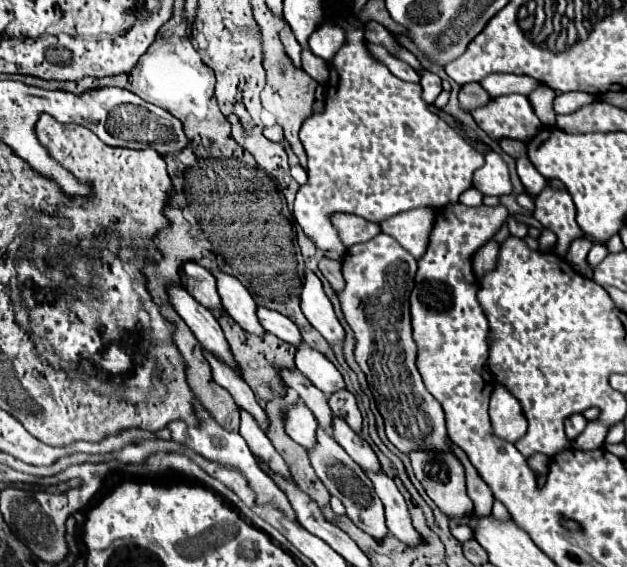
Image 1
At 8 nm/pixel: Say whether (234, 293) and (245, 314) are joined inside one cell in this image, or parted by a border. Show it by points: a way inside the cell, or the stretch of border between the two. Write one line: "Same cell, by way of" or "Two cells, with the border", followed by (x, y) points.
Same cell, by way of (233, 307)

